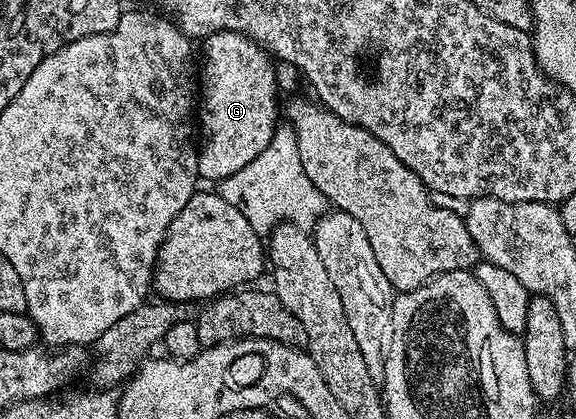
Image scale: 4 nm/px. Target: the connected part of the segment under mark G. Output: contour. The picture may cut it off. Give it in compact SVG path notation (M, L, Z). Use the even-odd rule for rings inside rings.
M222 30L202 39L201 97L197 118L203 121L207 139L198 143L200 179L218 184L222 178L241 172L249 160L257 160L275 134L281 118L279 85L275 82L272 55L251 38L232 30Z

